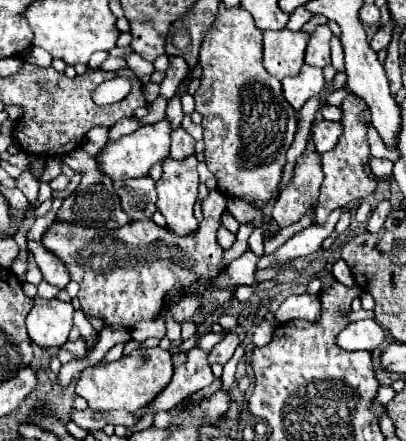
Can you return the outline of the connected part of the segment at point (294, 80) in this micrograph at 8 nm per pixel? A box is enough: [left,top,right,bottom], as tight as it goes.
[282,65,324,111]

